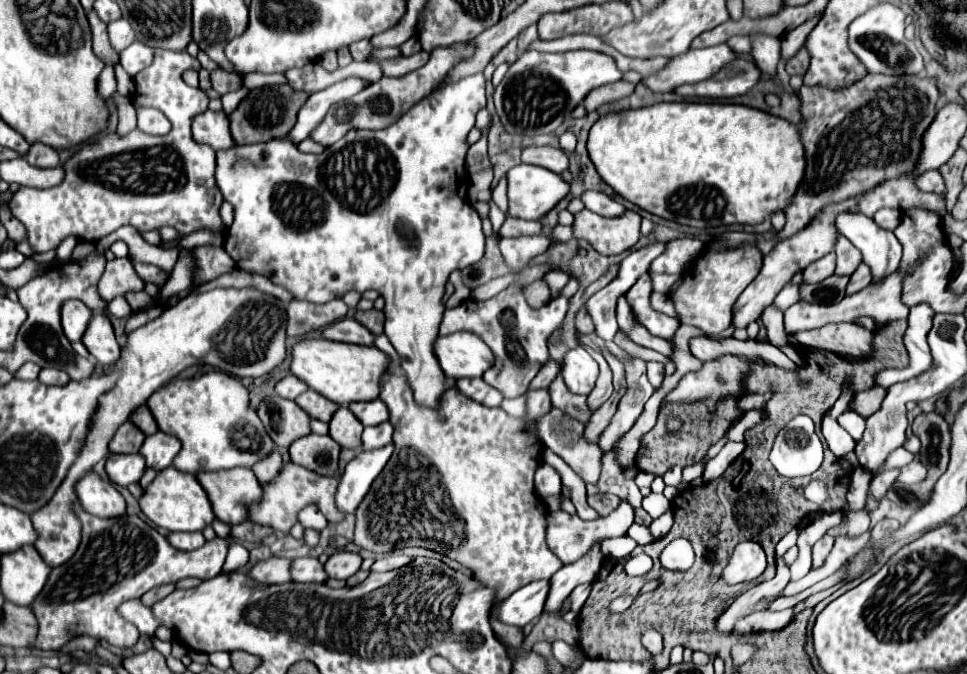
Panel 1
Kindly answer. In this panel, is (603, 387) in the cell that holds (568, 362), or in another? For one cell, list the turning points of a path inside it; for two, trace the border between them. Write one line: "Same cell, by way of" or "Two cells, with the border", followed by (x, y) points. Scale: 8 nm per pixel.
Two cells, with the border (579, 347), (590, 353), (591, 357), (594, 357), (595, 361), (599, 364), (599, 377), (597, 383), (595, 383), (595, 388), (589, 396), (586, 396)

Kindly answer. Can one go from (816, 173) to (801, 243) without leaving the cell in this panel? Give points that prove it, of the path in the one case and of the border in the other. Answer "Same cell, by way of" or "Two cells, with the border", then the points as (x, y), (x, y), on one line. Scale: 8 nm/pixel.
Two cells, with the border (778, 240), (783, 240), (794, 236), (795, 233), (802, 232), (830, 204), (838, 204), (838, 202), (848, 200), (854, 196), (865, 195)

